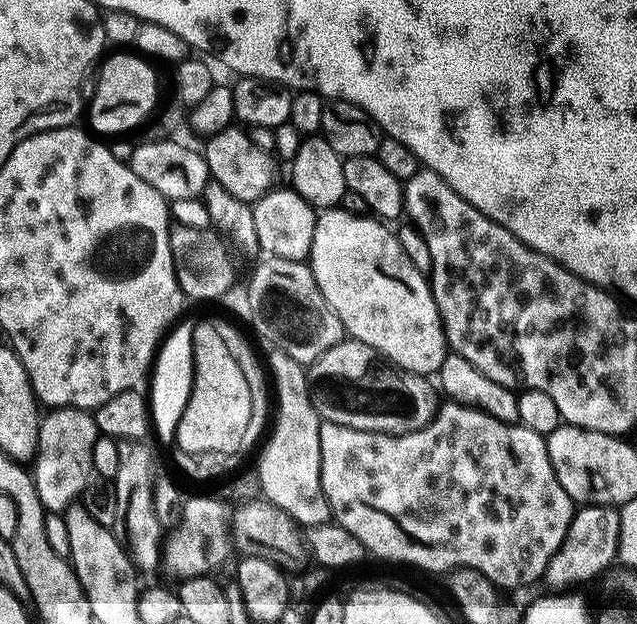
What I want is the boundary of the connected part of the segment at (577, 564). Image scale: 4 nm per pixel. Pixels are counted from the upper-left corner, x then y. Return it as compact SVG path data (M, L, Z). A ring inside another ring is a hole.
M585 505L578 508L573 515L573 521L569 524L567 535L563 539L563 543L559 547L559 551L555 551L555 555L551 555L551 559L545 568L543 578L544 584L549 584L553 591L569 591L572 585L581 585L584 581L592 582L601 576L606 569L610 568L618 560L617 544L619 543L619 527L621 526L621 514L616 508L606 507L604 505Z

